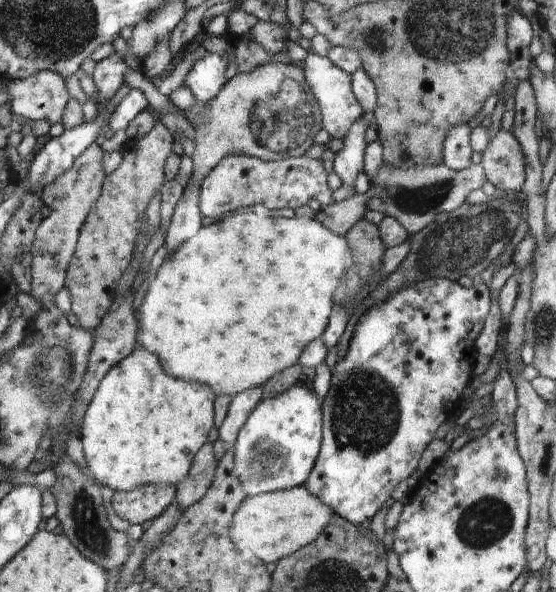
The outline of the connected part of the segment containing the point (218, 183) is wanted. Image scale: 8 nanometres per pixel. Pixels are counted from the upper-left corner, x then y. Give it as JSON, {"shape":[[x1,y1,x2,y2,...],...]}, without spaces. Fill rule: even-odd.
{"shape":[[232,154,203,179,199,195,199,210,205,221,217,221,220,215,232,213,240,207,255,209,261,204,270,210,290,207,298,209,316,198,321,207,332,203,332,191,326,185,326,171,322,158,289,157,271,162,251,155]]}

